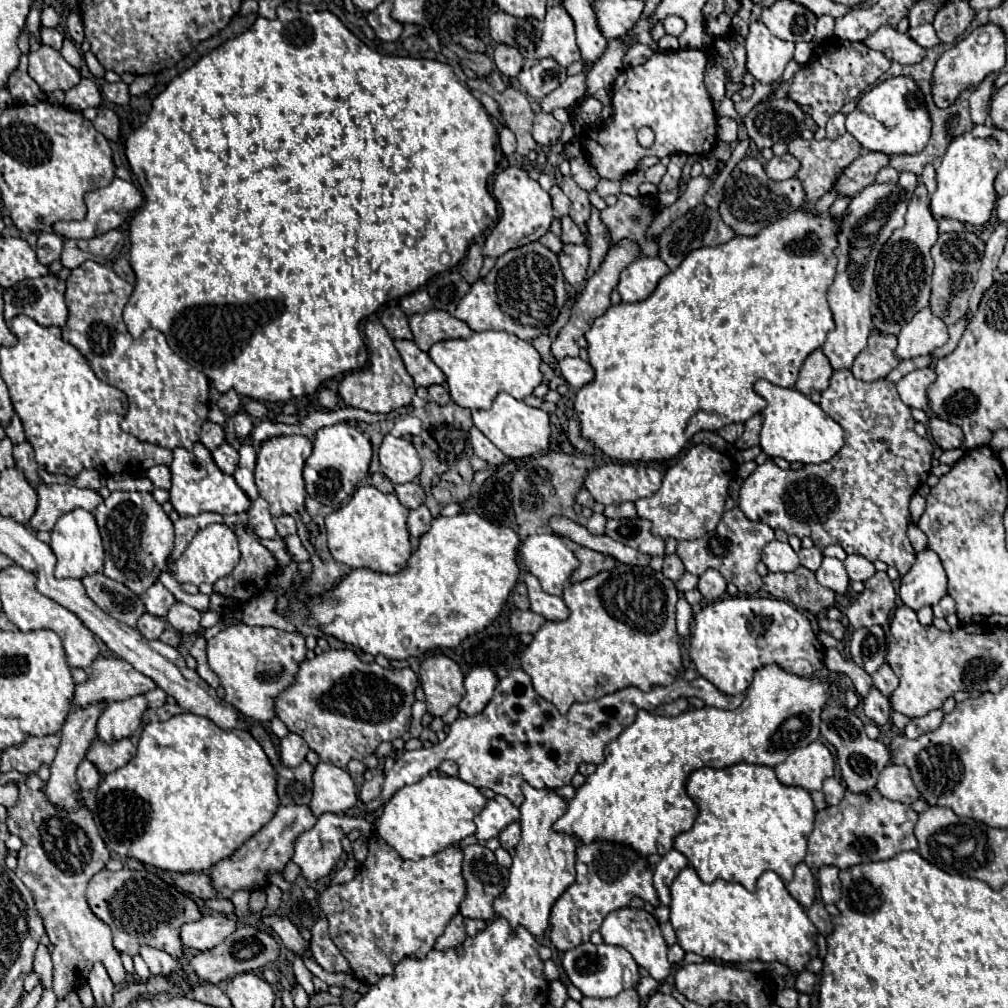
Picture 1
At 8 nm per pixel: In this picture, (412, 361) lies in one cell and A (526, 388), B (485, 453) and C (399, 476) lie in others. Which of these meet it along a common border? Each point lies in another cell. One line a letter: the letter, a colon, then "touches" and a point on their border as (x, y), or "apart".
A: touches (437, 366)
B: apart
C: apart

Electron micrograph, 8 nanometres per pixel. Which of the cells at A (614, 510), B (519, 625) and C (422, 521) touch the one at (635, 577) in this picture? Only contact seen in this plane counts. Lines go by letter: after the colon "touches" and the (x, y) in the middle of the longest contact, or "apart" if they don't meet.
A: apart
B: touches (540, 627)
C: apart

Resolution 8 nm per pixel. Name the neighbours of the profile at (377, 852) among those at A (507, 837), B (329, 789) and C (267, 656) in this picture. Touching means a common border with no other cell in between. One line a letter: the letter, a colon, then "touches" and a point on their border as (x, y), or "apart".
A: apart
B: apart
C: apart

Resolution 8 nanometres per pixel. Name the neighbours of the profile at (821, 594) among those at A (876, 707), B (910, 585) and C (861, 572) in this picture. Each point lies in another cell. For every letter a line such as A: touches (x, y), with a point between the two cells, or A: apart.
A: apart
B: apart
C: apart

